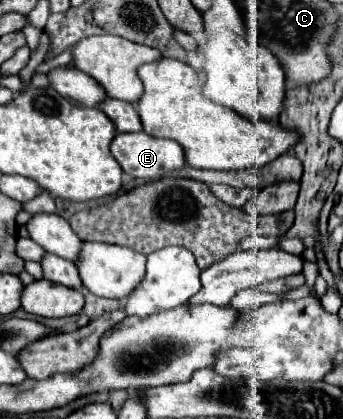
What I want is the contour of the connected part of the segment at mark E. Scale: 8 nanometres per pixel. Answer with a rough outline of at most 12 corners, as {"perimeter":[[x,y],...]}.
{"perimeter":[[146,132],[116,134],[124,174],[158,180],[186,166],[184,150]]}

